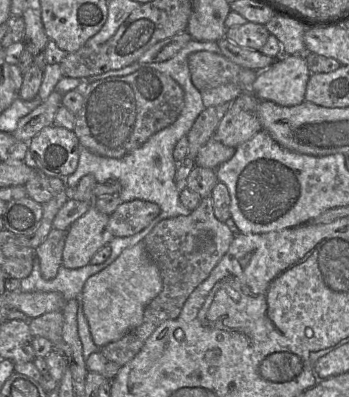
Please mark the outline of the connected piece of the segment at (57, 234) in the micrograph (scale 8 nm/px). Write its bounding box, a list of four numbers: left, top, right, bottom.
[35,228,66,280]

